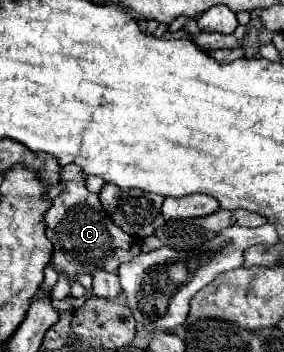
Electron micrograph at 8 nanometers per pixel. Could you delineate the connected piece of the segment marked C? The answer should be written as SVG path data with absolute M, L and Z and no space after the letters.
M76 164L60 168L60 182L66 186L66 190L52 202L46 212L46 236L52 246L56 246L50 266L56 274L66 274L70 282L76 280L74 276L92 274L94 270L116 274L124 262L130 262L132 256L142 252L136 242L112 222L108 212L102 208L98 194L92 194L84 186L84 174Z

